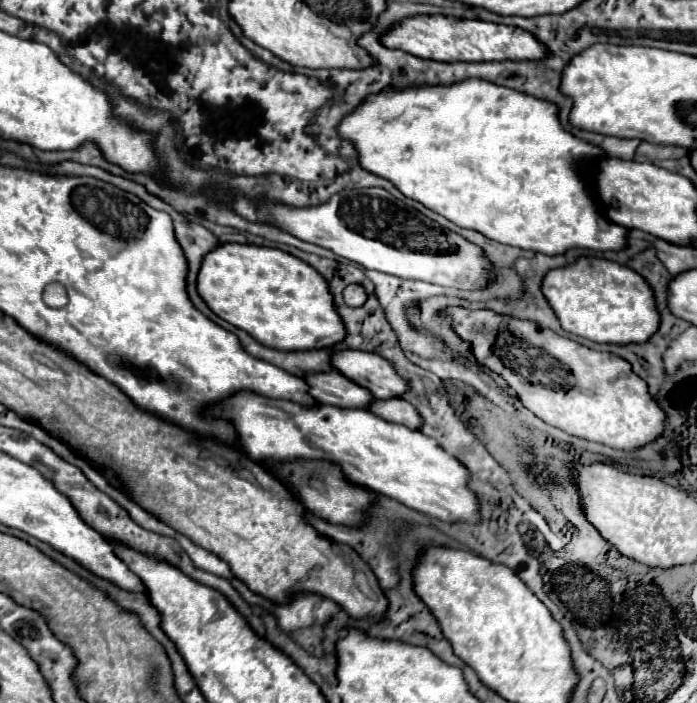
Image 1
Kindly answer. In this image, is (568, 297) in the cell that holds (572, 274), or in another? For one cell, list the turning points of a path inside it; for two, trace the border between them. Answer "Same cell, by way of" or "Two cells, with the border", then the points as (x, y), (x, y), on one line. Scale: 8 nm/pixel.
Same cell, by way of (568, 282), (573, 287)

